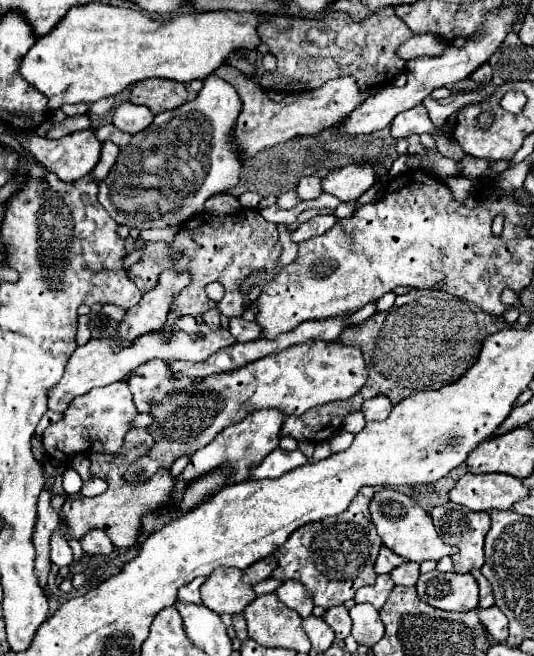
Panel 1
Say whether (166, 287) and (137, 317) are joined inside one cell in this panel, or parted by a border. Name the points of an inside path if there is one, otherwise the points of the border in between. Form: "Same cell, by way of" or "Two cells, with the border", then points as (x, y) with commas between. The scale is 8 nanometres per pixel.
Same cell, by way of (155, 305)

